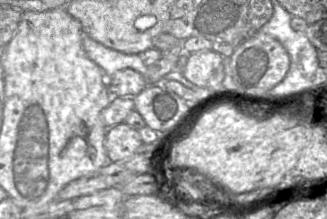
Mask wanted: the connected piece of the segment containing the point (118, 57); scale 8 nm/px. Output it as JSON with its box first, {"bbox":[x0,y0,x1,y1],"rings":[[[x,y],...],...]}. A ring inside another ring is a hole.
{"bbox":[82,29,147,76],"rings":[[[83,29],[82,46],[87,56],[101,68],[105,76],[111,76],[125,68],[132,68],[142,75],[146,73],[147,66],[139,54],[127,54],[108,48],[85,34]]]}

